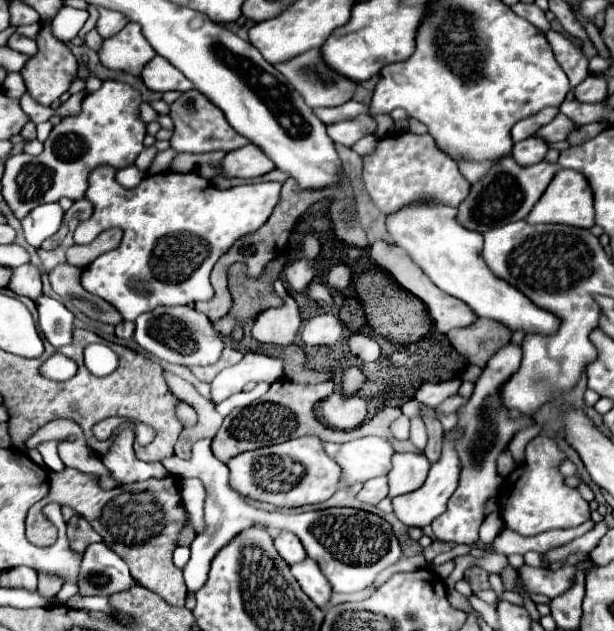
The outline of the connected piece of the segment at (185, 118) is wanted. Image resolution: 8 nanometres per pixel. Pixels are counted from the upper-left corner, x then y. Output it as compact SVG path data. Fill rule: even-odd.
M196 89L182 93L180 99L176 99L170 105L170 117L174 121L174 135L170 139L172 149L176 151L190 151L190 153L206 153L206 151L232 151L238 147L246 145L246 137L238 135L226 121L224 113L210 103L202 93L198 93Z

